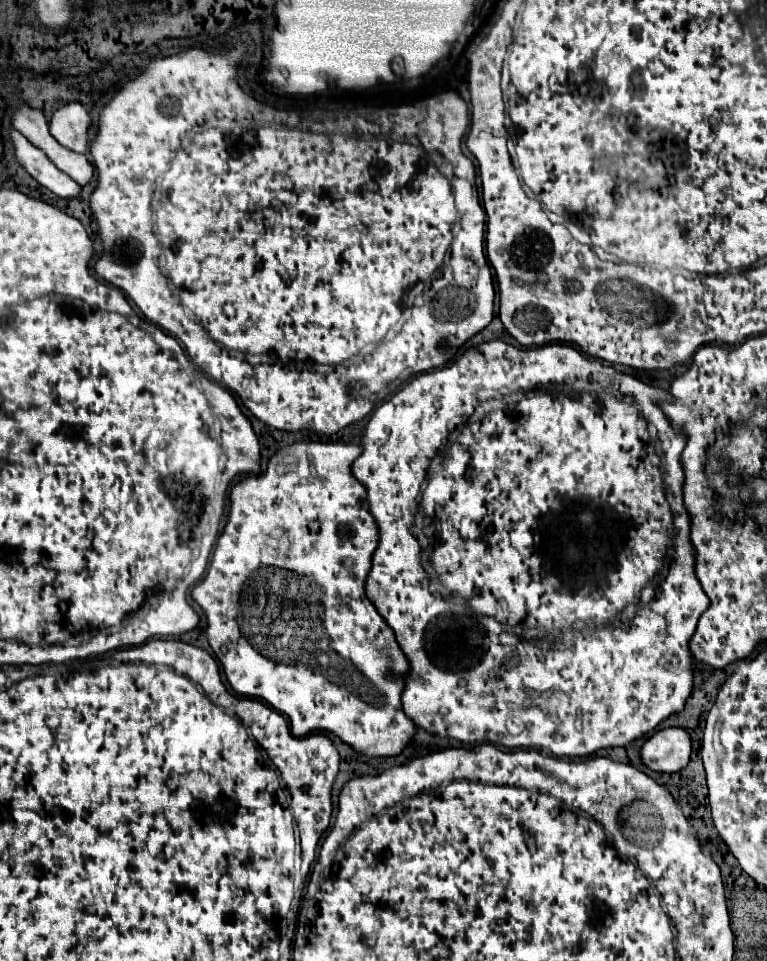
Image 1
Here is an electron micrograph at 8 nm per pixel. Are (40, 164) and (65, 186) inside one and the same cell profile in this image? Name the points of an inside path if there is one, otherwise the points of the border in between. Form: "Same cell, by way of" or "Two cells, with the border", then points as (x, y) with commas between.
Same cell, by way of (48, 180)

